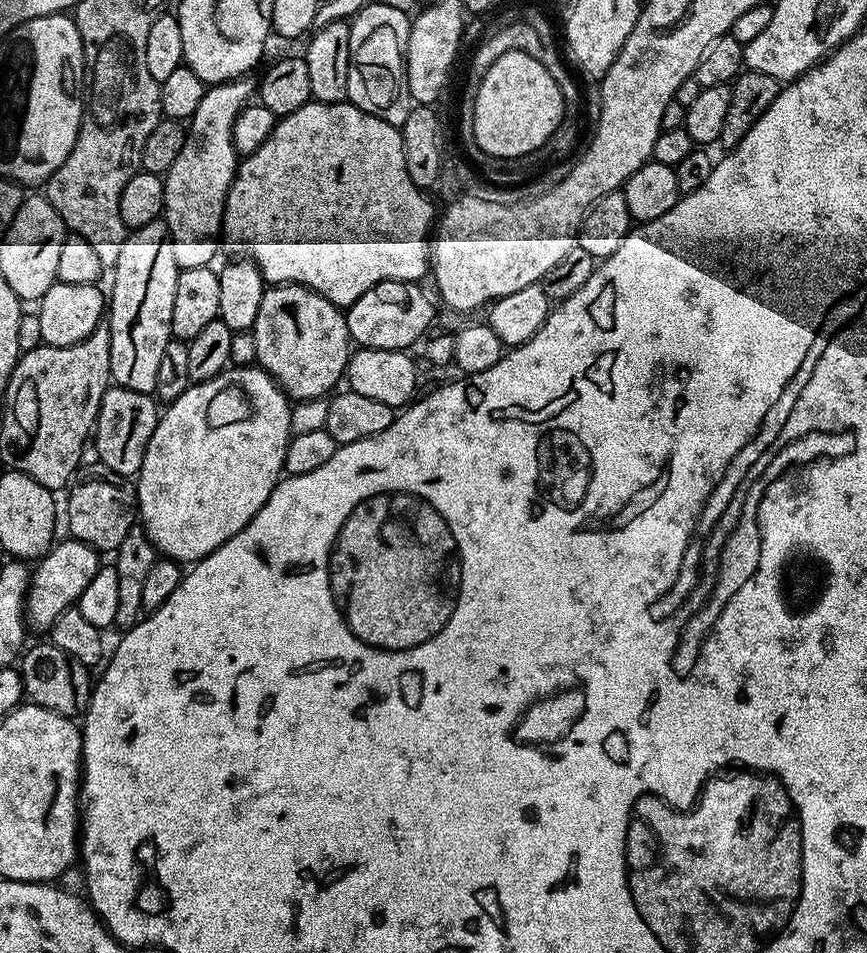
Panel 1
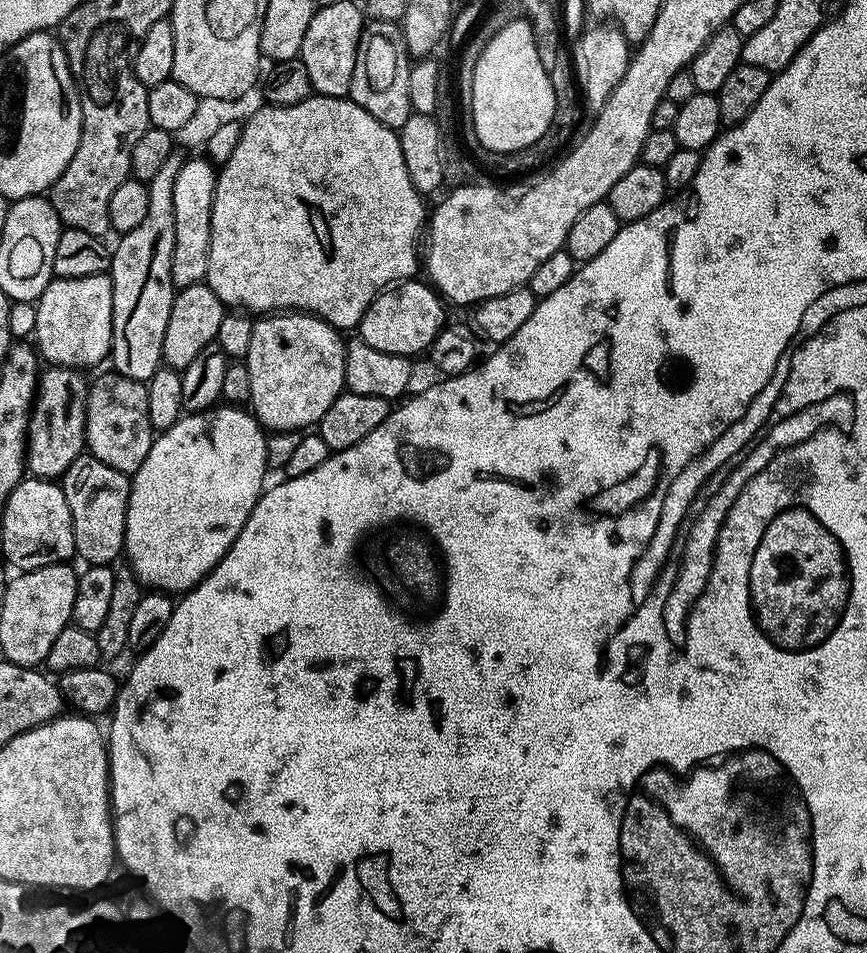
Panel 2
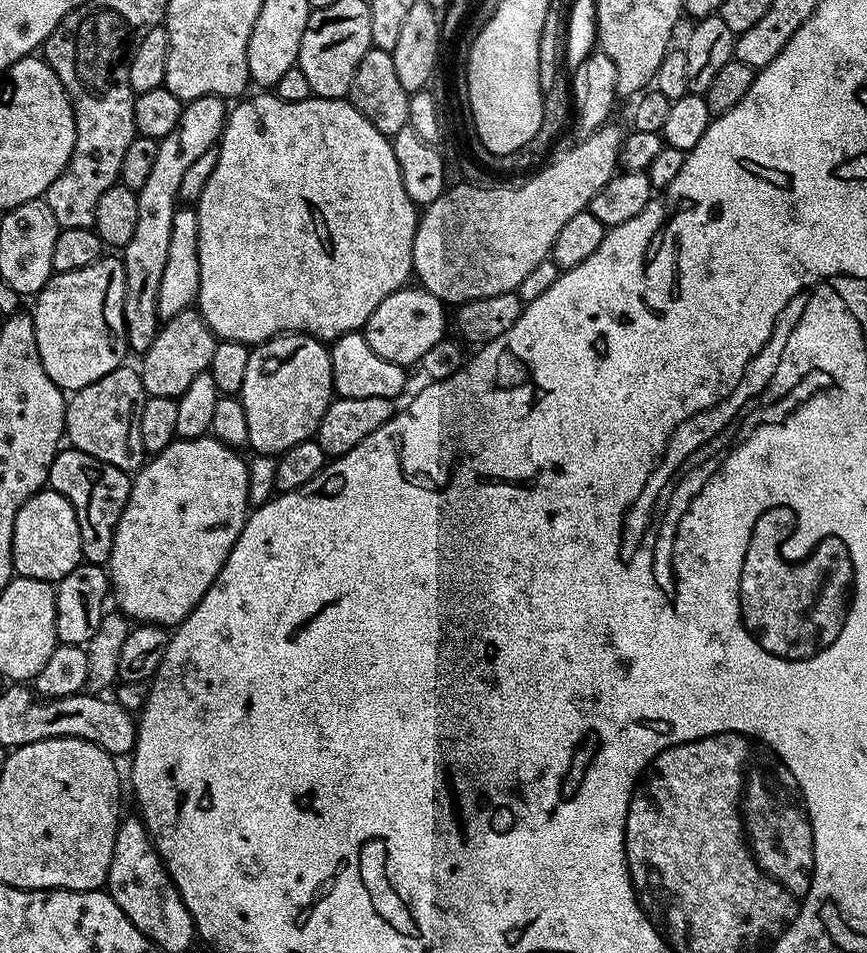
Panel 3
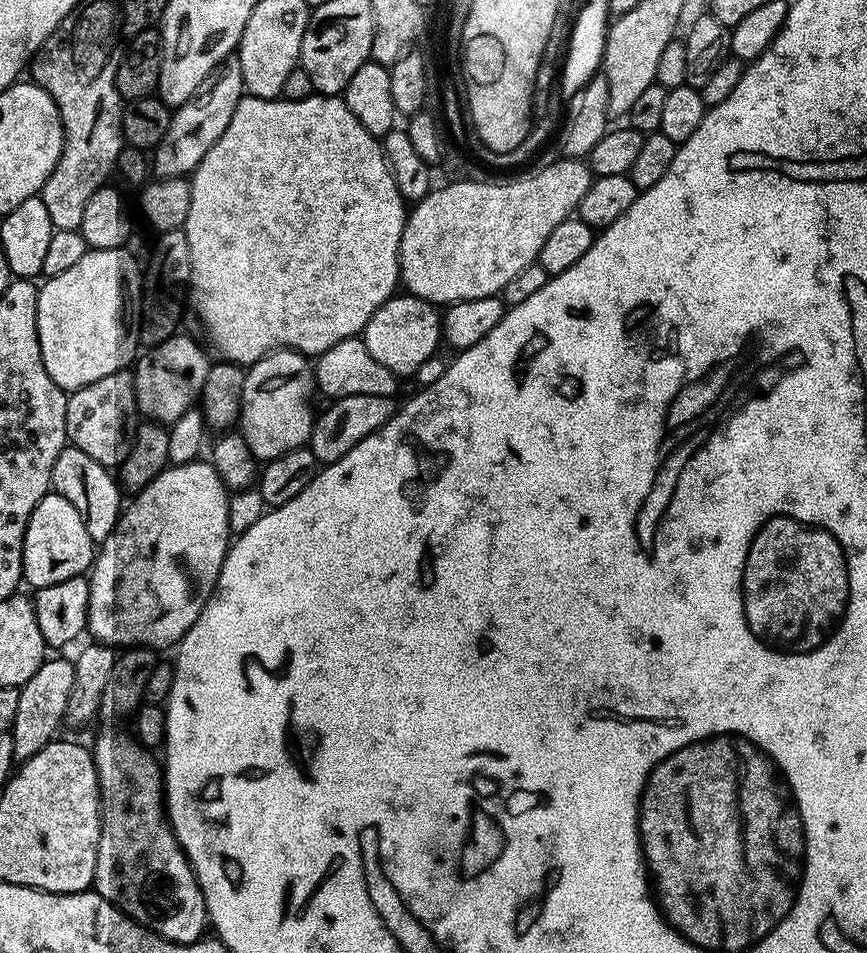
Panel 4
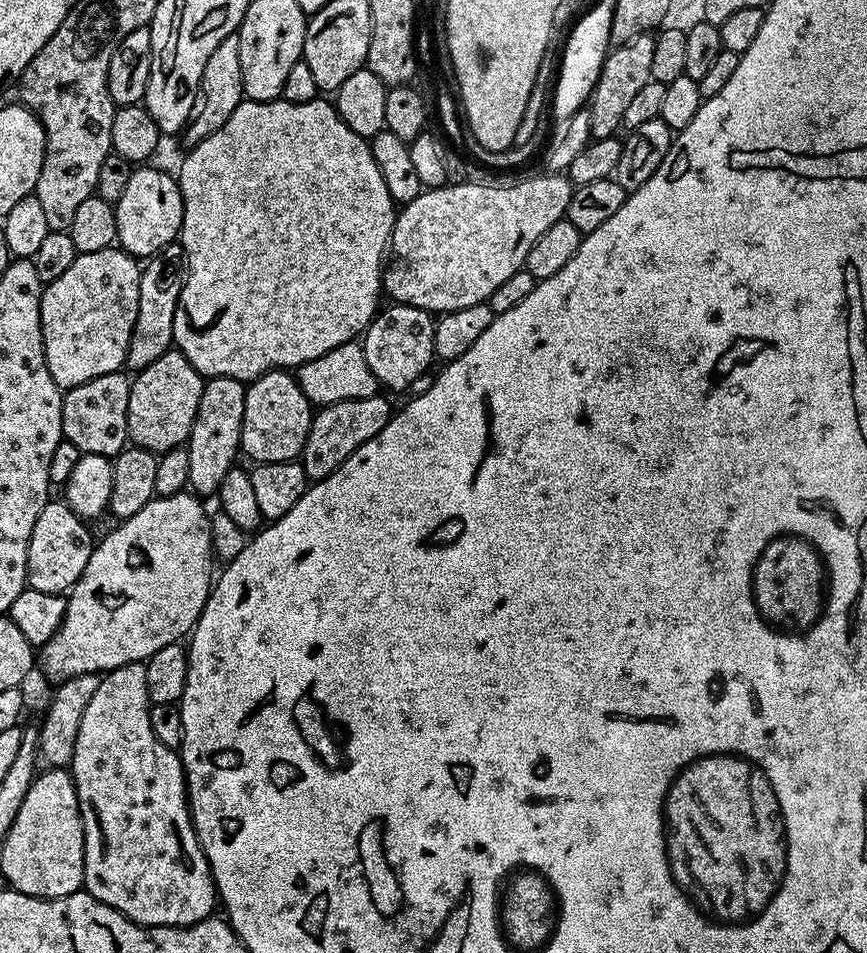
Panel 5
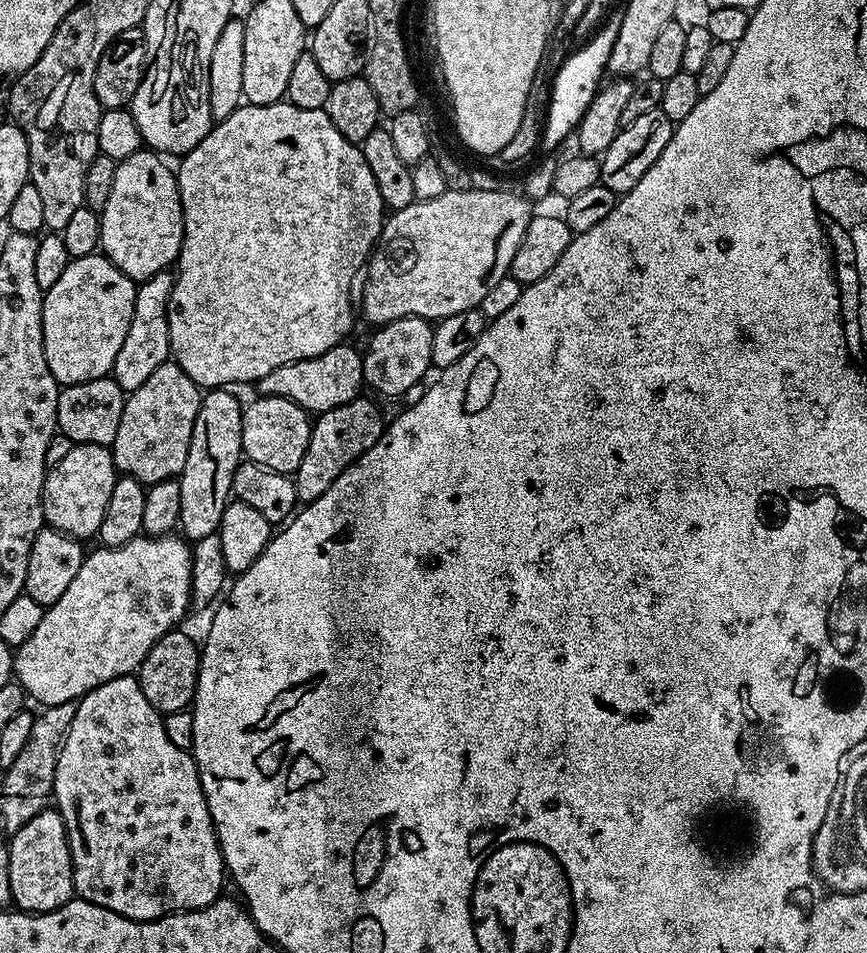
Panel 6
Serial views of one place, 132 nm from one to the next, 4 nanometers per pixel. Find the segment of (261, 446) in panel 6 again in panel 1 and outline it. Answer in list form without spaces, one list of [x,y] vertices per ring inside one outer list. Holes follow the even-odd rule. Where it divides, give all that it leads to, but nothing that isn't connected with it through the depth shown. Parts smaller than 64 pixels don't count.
[[[301,284],[265,287],[258,318],[250,331],[256,343],[256,364],[269,372],[285,396],[293,401],[327,397],[337,387],[335,384],[345,379],[350,337],[344,312],[322,298],[322,294]]]

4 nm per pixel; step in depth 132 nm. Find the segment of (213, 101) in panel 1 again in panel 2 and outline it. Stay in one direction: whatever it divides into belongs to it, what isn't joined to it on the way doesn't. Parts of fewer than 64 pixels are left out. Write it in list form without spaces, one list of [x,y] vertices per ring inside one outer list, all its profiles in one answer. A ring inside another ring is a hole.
[[[185,159],[174,180],[174,254],[172,283],[177,289],[201,283],[208,275],[212,203],[216,193],[217,169],[213,161]],[[213,168],[213,169],[212,169]]]

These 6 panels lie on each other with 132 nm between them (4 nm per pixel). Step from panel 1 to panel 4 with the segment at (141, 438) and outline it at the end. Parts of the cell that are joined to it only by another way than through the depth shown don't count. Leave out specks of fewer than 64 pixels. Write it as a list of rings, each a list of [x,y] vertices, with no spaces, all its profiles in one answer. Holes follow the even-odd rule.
[[[128,370],[106,374],[106,378],[98,378],[98,382],[90,382],[90,386],[82,386],[68,396],[68,444],[90,454],[94,462],[102,462],[102,466],[113,470],[119,469],[123,460],[130,454],[135,440],[138,413],[132,377],[133,373]]]

